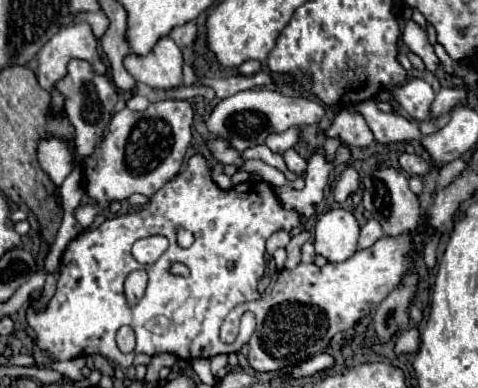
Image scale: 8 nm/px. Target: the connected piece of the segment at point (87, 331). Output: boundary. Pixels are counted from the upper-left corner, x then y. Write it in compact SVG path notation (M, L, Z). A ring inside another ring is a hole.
M196 154L190 158L188 166L172 182L168 182L164 190L156 192L150 198L148 206L144 206L140 212L104 220L96 230L86 230L68 244L60 264L60 280L58 280L56 294L44 312L36 314L32 308L28 308L28 324L38 334L38 346L42 350L48 350L54 360L72 360L76 356L102 354L110 362L128 368L132 366L134 356L140 352L148 356L172 352L182 360L194 360L198 356L212 358L216 354L236 352L236 346L224 344L220 340L220 332L216 330L220 330L222 320L228 316L228 312L234 306L260 298L256 284L266 270L266 260L264 260L266 238L270 238L280 228L290 232L292 228L298 228L298 224L300 224L300 214L296 210L284 210L266 182L244 182L224 192L212 180L204 158ZM186 170L202 170L202 174L186 174ZM176 226L184 226L194 234L194 244L190 248L180 248L176 244L176 232L174 232ZM156 234L166 236L170 248L162 254L162 258L156 264L150 266L138 264L130 252L132 244L138 238L148 238ZM174 262L184 264L190 270L190 276L186 278L186 276L170 274ZM228 262L236 262L236 268L232 272L226 268ZM132 270L148 272L146 294L136 306L128 306L128 300L124 296L124 280ZM124 324L130 324L136 332L136 348L132 354L122 354L114 340L118 328Z

